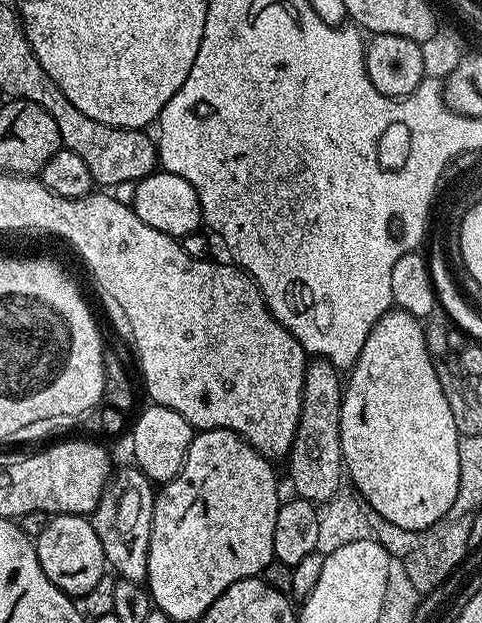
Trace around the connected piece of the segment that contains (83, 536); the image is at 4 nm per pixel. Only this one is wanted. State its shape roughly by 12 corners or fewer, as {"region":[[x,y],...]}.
{"region":[[51,516],[34,550],[71,599],[107,576],[89,516]]}

